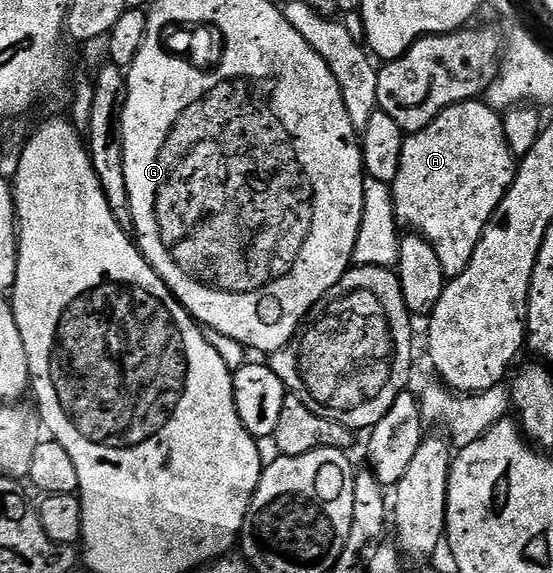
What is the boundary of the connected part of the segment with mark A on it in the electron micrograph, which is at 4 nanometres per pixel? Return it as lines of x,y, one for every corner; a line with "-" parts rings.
474,100
472,102
460,102
454,106
448,106
443,113
435,119
431,124
427,124
427,128
423,128
418,134
410,134
404,139
402,144
402,154
399,160
398,175
395,176
391,183
393,191
393,207
397,213
397,221
402,227
408,228
410,231
416,232
422,238
426,238
435,248
435,252
439,256
439,260
445,269
446,279
452,280
458,278
460,274
467,268
467,264
471,264
471,256
475,252
475,248
479,244
479,240
485,231
485,225
491,220
491,216
495,212
495,208
499,208
499,204
503,200
503,196
509,191
509,185
513,183
515,173
515,159
511,148
505,139
503,132
503,124
501,123
502,115
498,113
494,107
490,106
488,101

